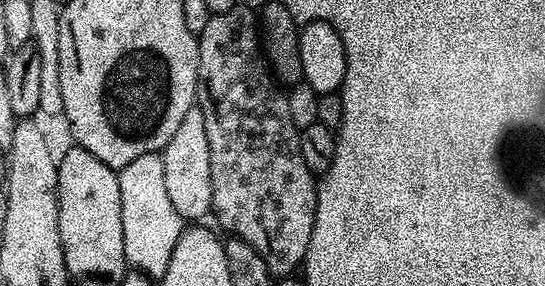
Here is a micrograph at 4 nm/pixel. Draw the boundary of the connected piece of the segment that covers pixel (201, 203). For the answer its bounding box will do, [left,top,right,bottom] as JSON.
[162,105,212,221]

